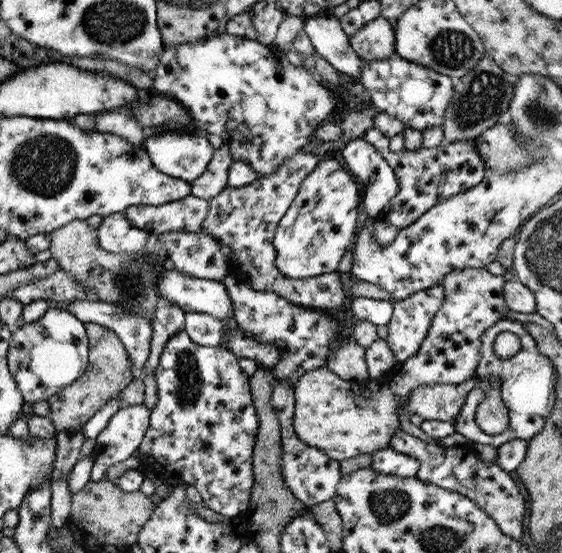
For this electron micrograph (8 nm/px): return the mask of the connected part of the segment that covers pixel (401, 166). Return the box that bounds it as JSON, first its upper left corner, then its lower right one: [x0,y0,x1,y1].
[361,127,484,231]

